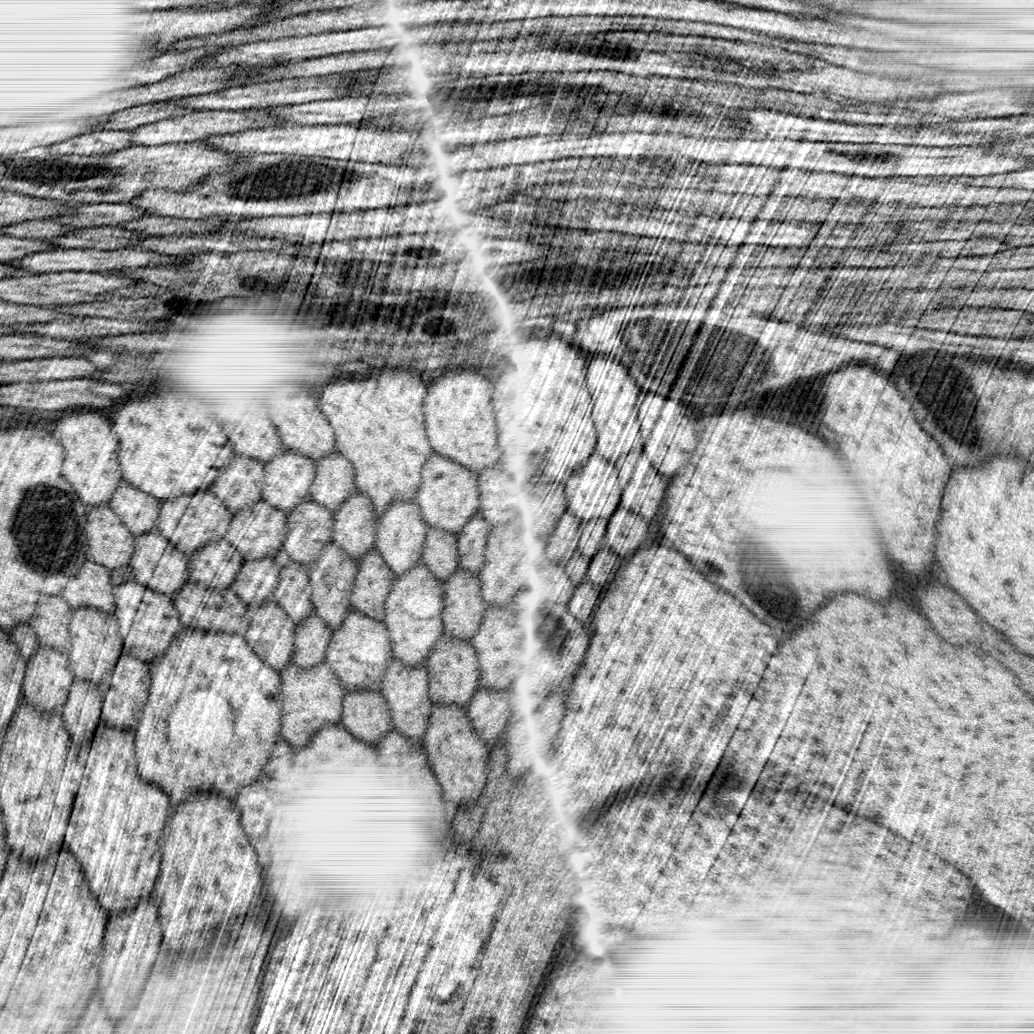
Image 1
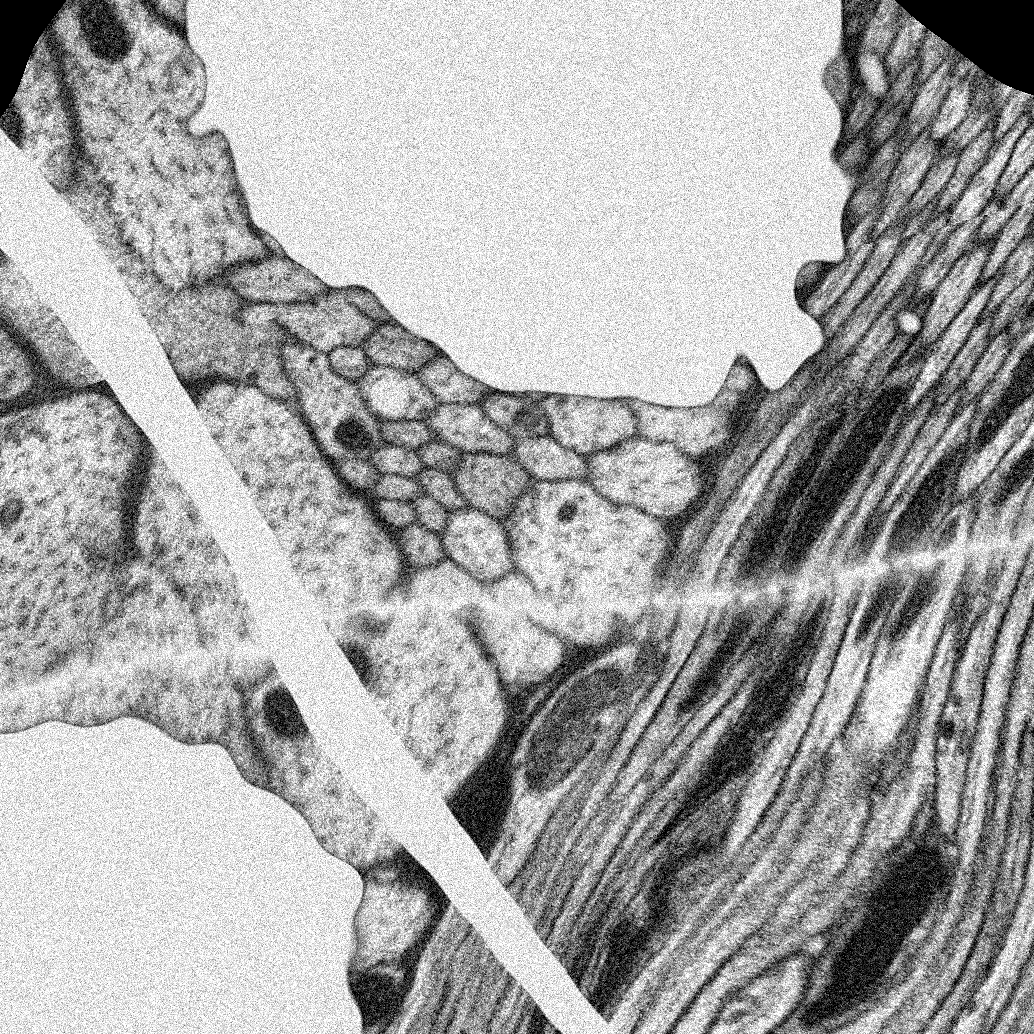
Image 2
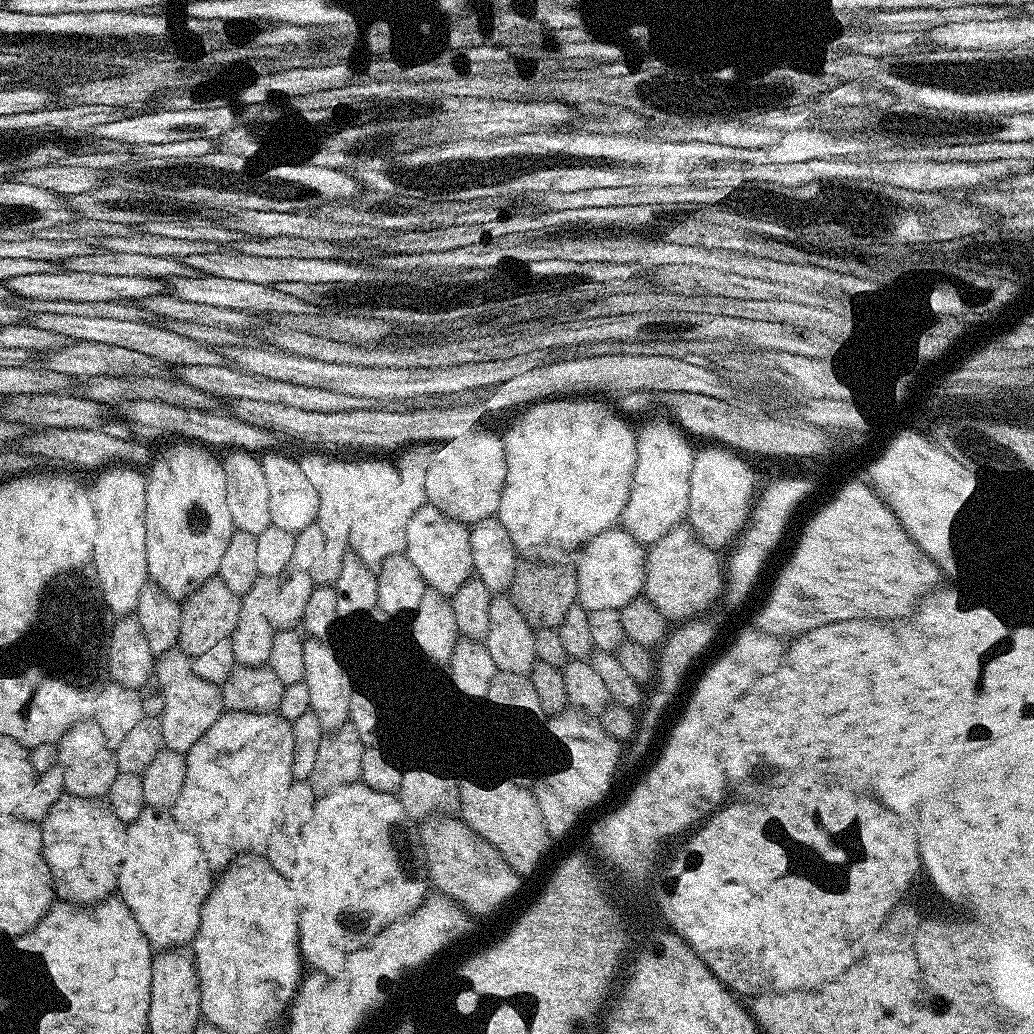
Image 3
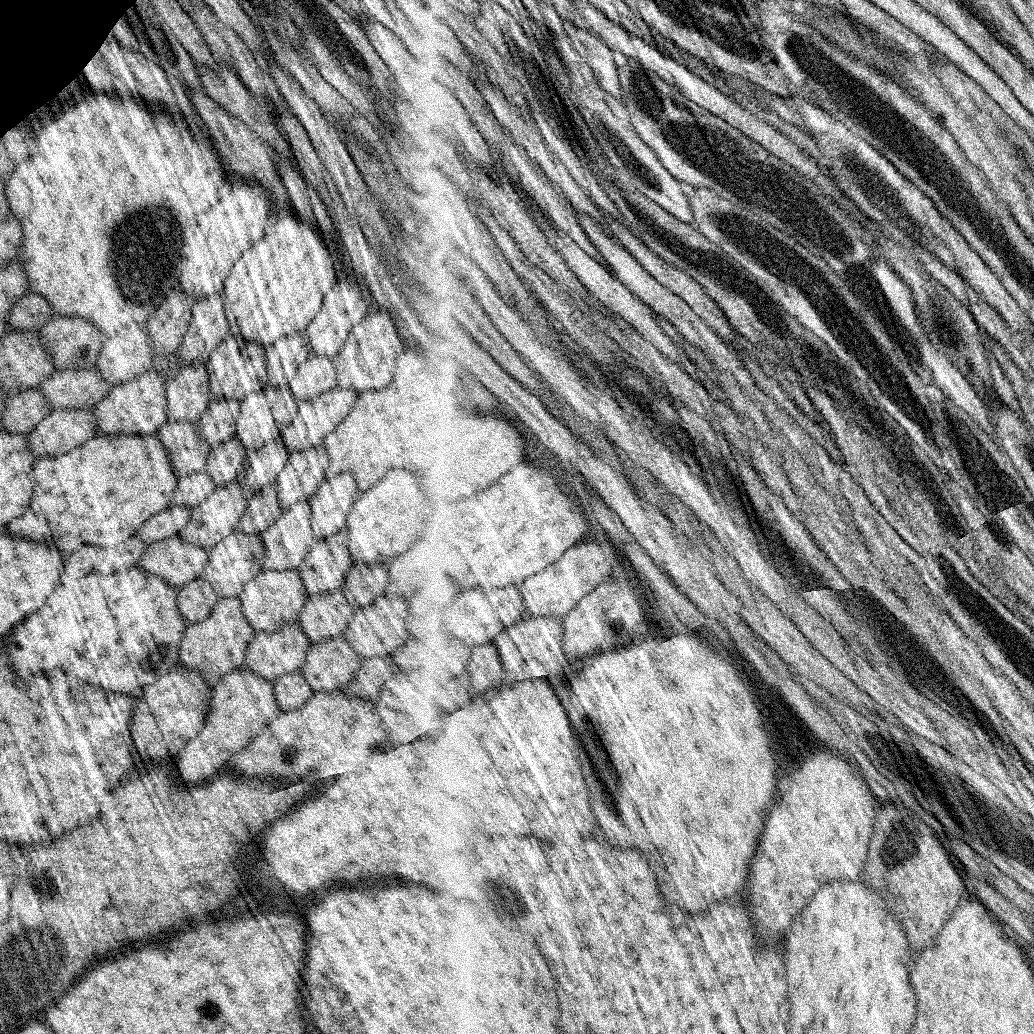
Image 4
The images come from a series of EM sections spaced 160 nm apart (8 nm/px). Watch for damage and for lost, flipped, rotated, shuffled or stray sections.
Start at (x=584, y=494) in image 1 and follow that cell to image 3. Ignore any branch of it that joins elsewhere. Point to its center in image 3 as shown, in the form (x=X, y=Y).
(x=612, y=570)

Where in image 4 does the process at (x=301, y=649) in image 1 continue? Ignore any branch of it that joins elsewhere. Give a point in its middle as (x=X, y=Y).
(x=170, y=523)

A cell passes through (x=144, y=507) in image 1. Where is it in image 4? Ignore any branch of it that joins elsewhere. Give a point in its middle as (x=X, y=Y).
(x=208, y=328)

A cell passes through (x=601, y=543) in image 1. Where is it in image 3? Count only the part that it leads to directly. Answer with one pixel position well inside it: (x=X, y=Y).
(x=606, y=626)

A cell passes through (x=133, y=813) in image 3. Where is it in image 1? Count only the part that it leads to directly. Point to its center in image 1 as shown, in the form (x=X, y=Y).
(x=84, y=711)

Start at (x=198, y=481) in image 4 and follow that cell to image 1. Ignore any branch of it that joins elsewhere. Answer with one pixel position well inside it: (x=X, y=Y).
(x=271, y=632)

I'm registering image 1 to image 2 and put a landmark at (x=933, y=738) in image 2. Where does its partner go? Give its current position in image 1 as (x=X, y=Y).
(x=515, y=68)

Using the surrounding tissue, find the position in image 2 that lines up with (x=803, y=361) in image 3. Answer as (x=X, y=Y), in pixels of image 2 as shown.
(x=566, y=796)

